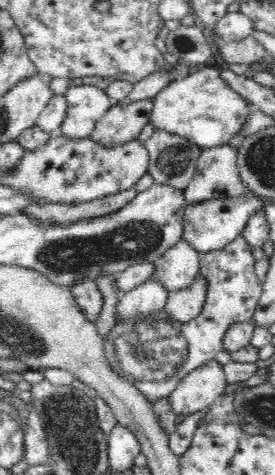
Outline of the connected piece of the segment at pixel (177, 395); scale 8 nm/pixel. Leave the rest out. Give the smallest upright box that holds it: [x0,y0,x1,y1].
[168,358,227,417]

